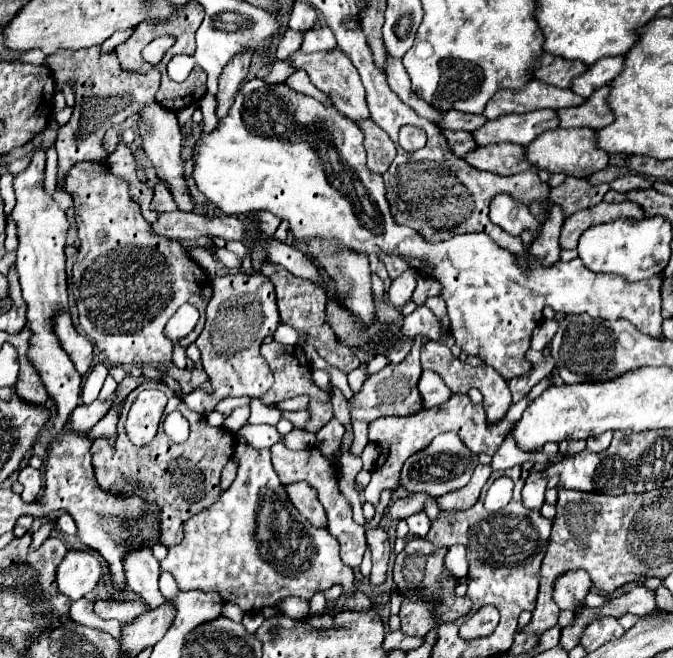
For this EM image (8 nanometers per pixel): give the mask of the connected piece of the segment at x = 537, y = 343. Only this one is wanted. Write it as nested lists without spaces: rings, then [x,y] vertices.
[[[544,320],[538,328],[534,329],[532,342],[530,342],[532,349],[542,350],[544,346],[552,340],[552,336],[556,334],[556,330],[558,330],[558,322],[554,322],[554,320]]]

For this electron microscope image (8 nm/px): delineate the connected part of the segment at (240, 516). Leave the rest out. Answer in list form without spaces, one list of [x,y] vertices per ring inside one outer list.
[[[236,436],[232,458],[240,462],[232,486],[214,506],[186,522],[184,540],[168,548],[168,556],[162,560],[162,570],[174,576],[178,588],[216,590],[224,602],[240,606],[242,612],[258,612],[288,596],[310,600],[318,590],[340,584],[346,594],[342,610],[370,610],[370,598],[358,592],[354,570],[342,562],[336,538],[326,528],[312,526],[288,500],[284,484],[272,468],[270,450],[254,450]]]

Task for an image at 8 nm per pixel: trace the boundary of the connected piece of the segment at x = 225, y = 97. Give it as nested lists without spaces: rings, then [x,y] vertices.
[[[252,50],[240,52],[236,54],[236,58],[232,58],[232,62],[228,62],[228,66],[222,70],[220,74],[220,88],[218,88],[218,118],[222,118],[224,114],[228,114],[228,108],[234,102],[234,94],[238,92],[242,80],[248,76],[248,66],[252,62]]]

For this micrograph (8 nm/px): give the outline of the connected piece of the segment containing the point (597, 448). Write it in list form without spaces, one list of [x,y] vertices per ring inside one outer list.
[[[604,432],[596,438],[588,438],[586,444],[588,444],[588,450],[592,452],[604,452],[610,446],[610,440],[612,440],[612,432]]]

